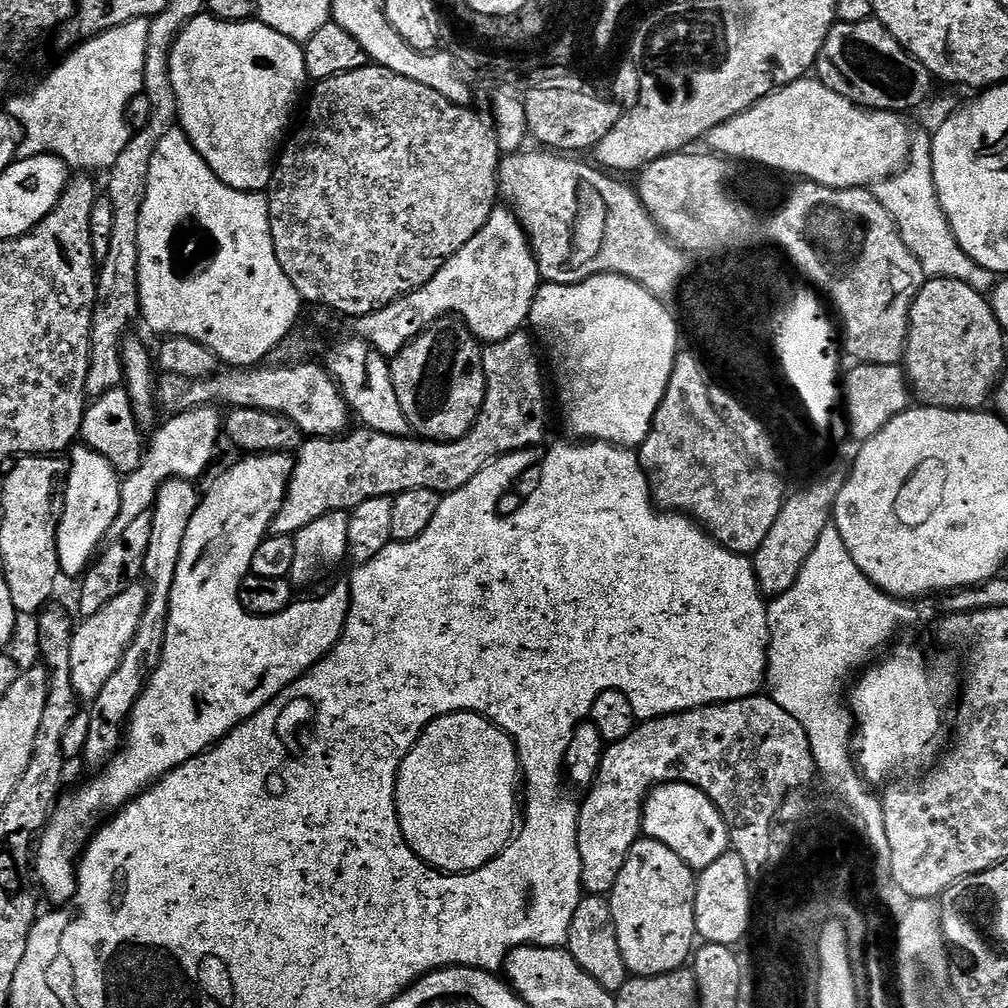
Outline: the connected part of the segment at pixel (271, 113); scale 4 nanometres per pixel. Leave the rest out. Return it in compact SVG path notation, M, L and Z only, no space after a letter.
M201 14L193 18L173 42L168 54L168 80L176 95L179 127L184 129L184 135L206 166L234 190L263 193L272 180L278 153L289 135L288 123L296 112L300 91L310 80L303 47L256 18L231 24L211 14Z

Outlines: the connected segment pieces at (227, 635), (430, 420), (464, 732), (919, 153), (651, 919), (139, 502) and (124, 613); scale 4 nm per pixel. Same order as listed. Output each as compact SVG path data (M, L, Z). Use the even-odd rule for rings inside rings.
M270 452L267 454L248 454L237 464L229 466L225 472L220 472L212 480L212 485L208 489L203 489L200 504L194 510L194 516L190 518L190 527L186 530L186 538L182 542L182 554L178 558L178 570L174 574L174 586L170 590L170 606L168 607L168 621L166 622L166 642L162 646L162 658L160 665L152 671L152 676L148 680L148 685L144 688L144 693L138 698L138 702L132 708L132 715L126 721L126 735L122 740L122 747L103 765L102 770L93 780L88 780L77 792L61 795L56 809L52 812L52 818L48 821L48 826L44 830L43 836L36 849L36 879L43 895L53 900L53 905L63 906L69 904L76 893L76 874L78 871L78 861L89 840L94 833L101 827L102 822L120 811L126 804L131 804L137 796L147 792L157 780L162 779L168 772L173 772L178 766L193 760L195 756L200 756L209 748L220 743L224 737L228 736L243 720L249 720L258 710L266 707L273 698L282 690L286 690L300 676L305 676L310 669L315 666L321 658L327 656L340 637L344 634L344 623L348 617L348 606L352 603L352 590L347 583L336 584L321 600L304 600L294 602L286 610L282 610L277 616L252 616L240 605L240 584L250 575L252 571L252 559L254 550L263 542L264 537L269 535L272 527L272 519L278 514L282 506L284 496L288 493L288 481L292 479L292 469L294 460L291 455L282 452Z
M444 316L414 338L397 356L391 357L390 367L394 394L398 394L398 406L406 414L409 429L417 437L429 442L461 440L471 432L480 416L486 398L486 374L482 344L470 329L456 316Z
M477 712L438 717L419 736L396 773L395 808L399 828L421 861L447 875L473 872L495 860L511 844L517 826L516 786L520 784L516 744L507 732Z
M917 131L913 135L908 163L891 180L883 180L875 185L874 195L886 210L886 214L890 214L890 218L895 222L902 242L906 242L914 258L920 260L925 277L966 282L966 286L985 294L995 289L997 277L990 270L978 266L978 262L968 257L962 246L958 246L948 219L940 209L940 199L934 186L932 136L929 133Z
M641 838L630 850L622 866L622 874L618 874L618 882L614 882L612 887L610 903L618 934L618 950L622 950L622 958L632 976L661 976L667 972L681 971L687 960L689 963L698 940L694 914L696 878L697 873L686 866L686 862L682 862L670 846L662 846L662 842Z
M216 406L207 408L195 408L189 412L177 412L167 417L168 421L164 425L161 423L155 429L156 434L147 441L144 457L138 466L138 470L127 473L123 477L120 485L120 510L116 514L116 519L112 522L111 531L113 533L126 530L126 526L130 526L130 522L134 522L134 518L138 518L138 514L149 511L152 505L156 503L156 495L158 490L167 480L191 480L199 481L199 476L207 470L212 464L212 459L216 456L216 443L219 442L220 436L222 440L222 412Z
M143 583L131 584L114 602L106 602L102 610L93 616L85 616L75 625L70 642L70 678L72 689L81 701L91 702L98 698L102 686L110 679L110 674L118 670L120 660L126 654L134 634L138 630L138 622L142 622L142 614L146 610L148 589Z

